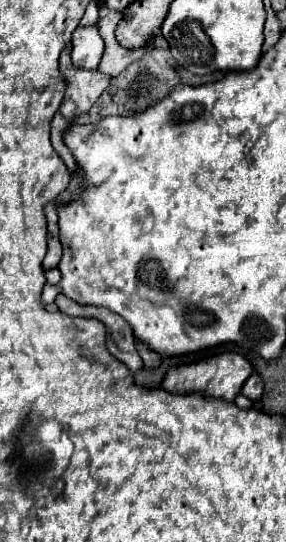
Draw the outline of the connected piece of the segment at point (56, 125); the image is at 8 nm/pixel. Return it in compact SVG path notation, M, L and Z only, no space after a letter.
M57 111L55 117L53 117L53 121L51 121L51 143L53 143L55 151L61 155L61 159L65 161L67 169L73 173L73 171L75 171L75 159L73 159L71 151L67 149L67 145L63 145L63 131L65 131L69 125L71 125L71 121L69 121L61 111Z

